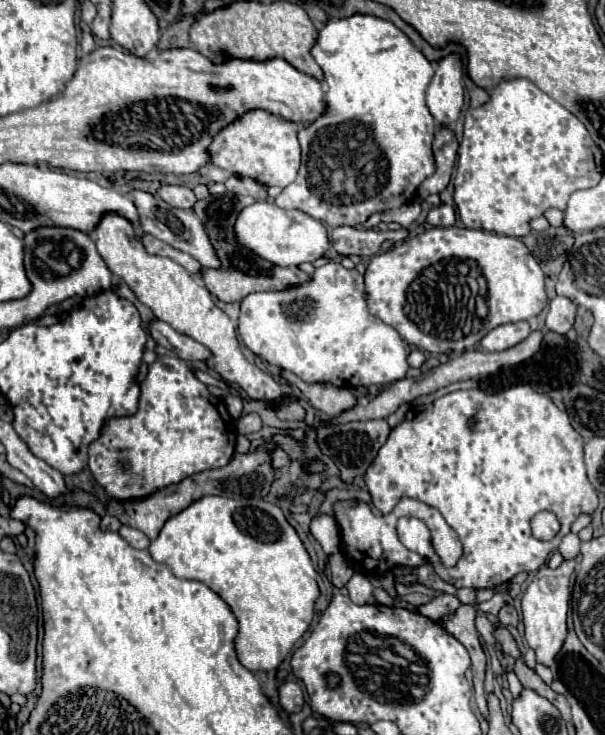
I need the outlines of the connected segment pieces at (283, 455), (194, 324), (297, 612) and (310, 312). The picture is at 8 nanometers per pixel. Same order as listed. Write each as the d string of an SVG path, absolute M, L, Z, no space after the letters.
M277 447L277 449L273 451L271 460L275 469L279 469L279 467L289 467L292 462L289 455L280 447Z
M115 211L101 215L101 221L93 231L93 239L111 273L119 275L135 291L137 299L157 315L157 319L169 323L175 331L181 331L183 335L205 343L205 347L213 351L213 363L207 365L213 367L227 383L239 385L253 399L265 399L269 403L277 403L279 399L283 399L281 387L267 373L263 373L243 357L231 319L211 301L207 287L197 275L191 275L169 257L147 253L143 243L135 235L133 223Z
M219 495L201 497L165 521L161 533L149 543L149 553L157 563L169 565L177 577L205 583L231 607L239 623L235 651L239 663L251 671L277 669L313 621L313 607L319 597L317 571L313 569L311 557L297 531L273 503Z
M327 263L311 275L311 279L289 285L283 291L249 293L241 301L237 331L243 343L267 363L293 371L307 383L331 383L337 387L387 385L403 379L409 365L407 353L397 331L367 311L363 297L363 275L357 269L345 269L341 263Z

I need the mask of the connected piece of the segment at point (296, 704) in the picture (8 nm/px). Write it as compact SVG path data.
M285 681L279 687L279 701L287 713L297 713L303 707L303 691L295 681Z

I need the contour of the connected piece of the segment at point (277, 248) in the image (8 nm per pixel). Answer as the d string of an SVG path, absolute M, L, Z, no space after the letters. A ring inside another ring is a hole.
M257 201L245 207L235 223L235 235L241 245L255 251L259 257L279 267L315 261L329 249L329 235L321 221L305 215L303 211L287 211L269 201Z

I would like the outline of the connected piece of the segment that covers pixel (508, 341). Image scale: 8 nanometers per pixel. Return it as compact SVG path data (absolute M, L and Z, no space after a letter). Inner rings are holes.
M519 321L519 323L507 323L507 325L499 325L495 329L491 329L483 339L481 339L481 347L485 351L505 351L517 343L521 343L523 339L527 339L531 333L531 325L527 321Z

